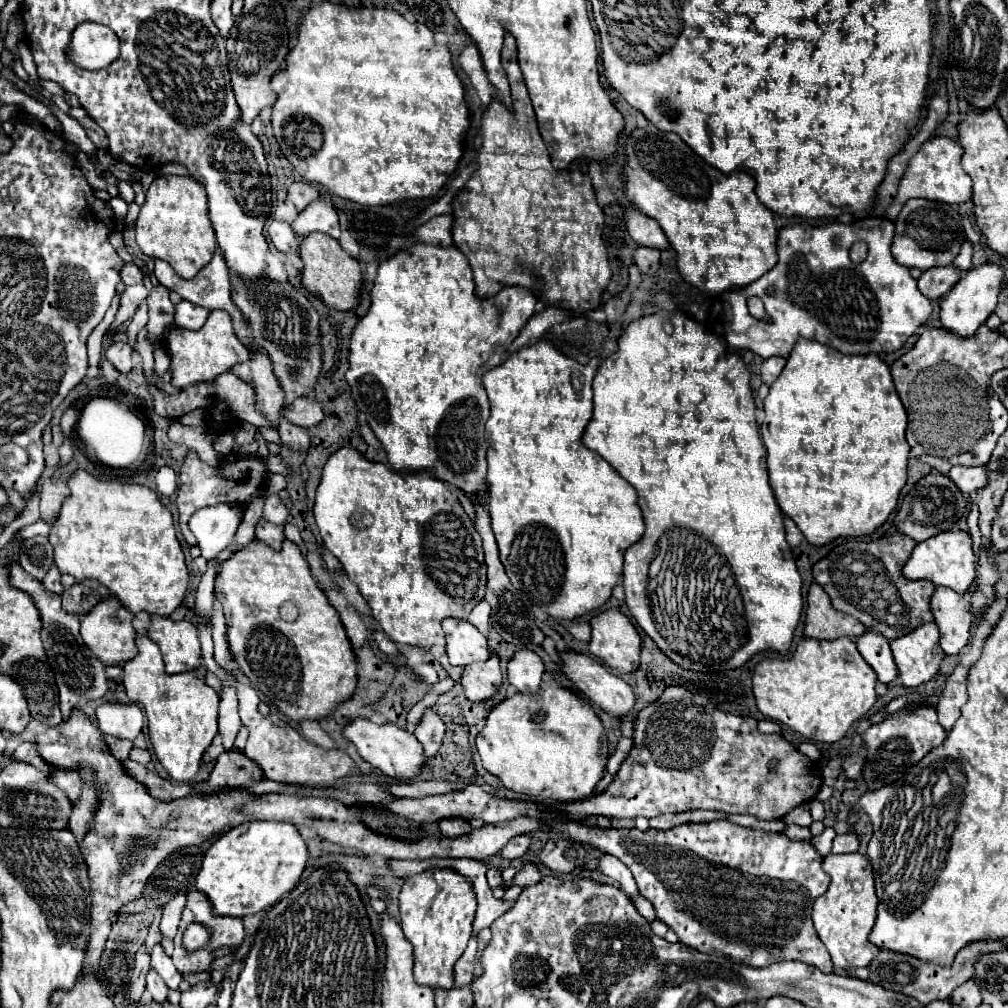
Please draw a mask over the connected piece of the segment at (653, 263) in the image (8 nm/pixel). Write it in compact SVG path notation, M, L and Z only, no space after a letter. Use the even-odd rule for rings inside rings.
M637 247L633 261L635 261L635 265L639 267L641 273L653 275L659 269L659 253L661 251L655 249L655 247Z

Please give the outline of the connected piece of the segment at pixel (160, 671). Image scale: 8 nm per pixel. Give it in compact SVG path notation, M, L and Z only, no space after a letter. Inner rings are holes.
M137 637L137 655L123 667L123 685L131 703L139 705L149 719L149 737L155 755L169 777L187 783L199 771L201 757L217 735L219 695L195 671L167 675L159 647L147 637Z

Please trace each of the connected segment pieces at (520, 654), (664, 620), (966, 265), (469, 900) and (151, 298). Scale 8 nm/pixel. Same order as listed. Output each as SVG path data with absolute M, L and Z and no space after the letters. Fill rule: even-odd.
M529 649L515 651L507 663L507 675L509 683L521 693L503 699L491 709L483 731L477 735L477 751L483 767L511 791L533 795L547 803L581 801L593 795L597 781L605 775L609 759L605 727L593 707L577 693L557 683L543 683L539 691L543 671L545 667L537 653Z
M659 311L627 325L623 335L619 337L619 351L607 357L597 369L597 375L593 379L593 393L593 417L585 429L583 443L591 451L599 453L623 479L627 479L635 487L637 503L645 519L645 533L635 545L625 551L623 567L625 603L633 619L673 663L687 671L717 673L725 669L739 669L761 651L775 651L787 655L791 649L793 631L797 629L803 611L802 579L797 573L791 549L785 541L783 513L777 507L775 495L767 479L765 447L759 439L759 430L755 423L755 403L749 387L749 371L745 369L741 357L727 353L727 345L723 345L719 337L707 333L697 321L687 317L683 311L675 311L671 315ZM667 323L671 323L673 329L667 329Z
M963 243L959 257L953 261L955 267L959 267L959 271L969 271L971 269L971 255L973 255L973 247L969 243Z
M429 869L405 879L399 893L401 929L415 947L415 981L433 989L453 987L453 967L471 939L475 893L467 879L451 869Z
M163 285L151 287L147 295L147 303L149 303L147 331L149 331L149 339L155 341L155 337L165 333L165 329L173 323L175 309L173 309L173 303L169 301L169 289Z

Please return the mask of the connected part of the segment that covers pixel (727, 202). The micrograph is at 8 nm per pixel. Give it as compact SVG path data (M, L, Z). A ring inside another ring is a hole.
M655 125L635 129L625 143L625 195L647 217L657 219L669 239L671 249L677 253L677 267L681 277L703 293L721 295L729 289L745 287L757 281L763 273L771 271L777 263L777 229L773 213L757 199L755 181L747 173L723 175L695 155L679 135L659 131Z

